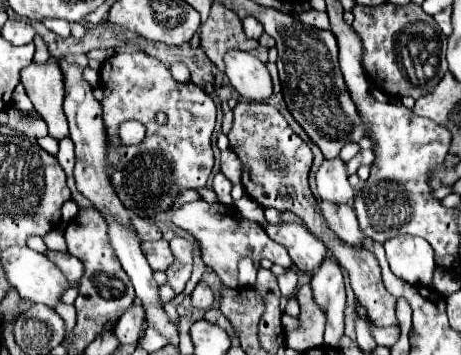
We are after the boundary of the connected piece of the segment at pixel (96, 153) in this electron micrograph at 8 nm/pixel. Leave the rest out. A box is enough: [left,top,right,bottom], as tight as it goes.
[58,59,140,243]

